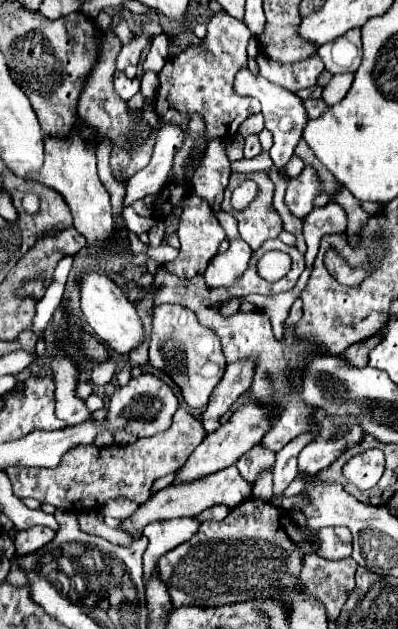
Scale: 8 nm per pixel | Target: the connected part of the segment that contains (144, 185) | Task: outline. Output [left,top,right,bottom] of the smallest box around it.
[125,124,185,206]

